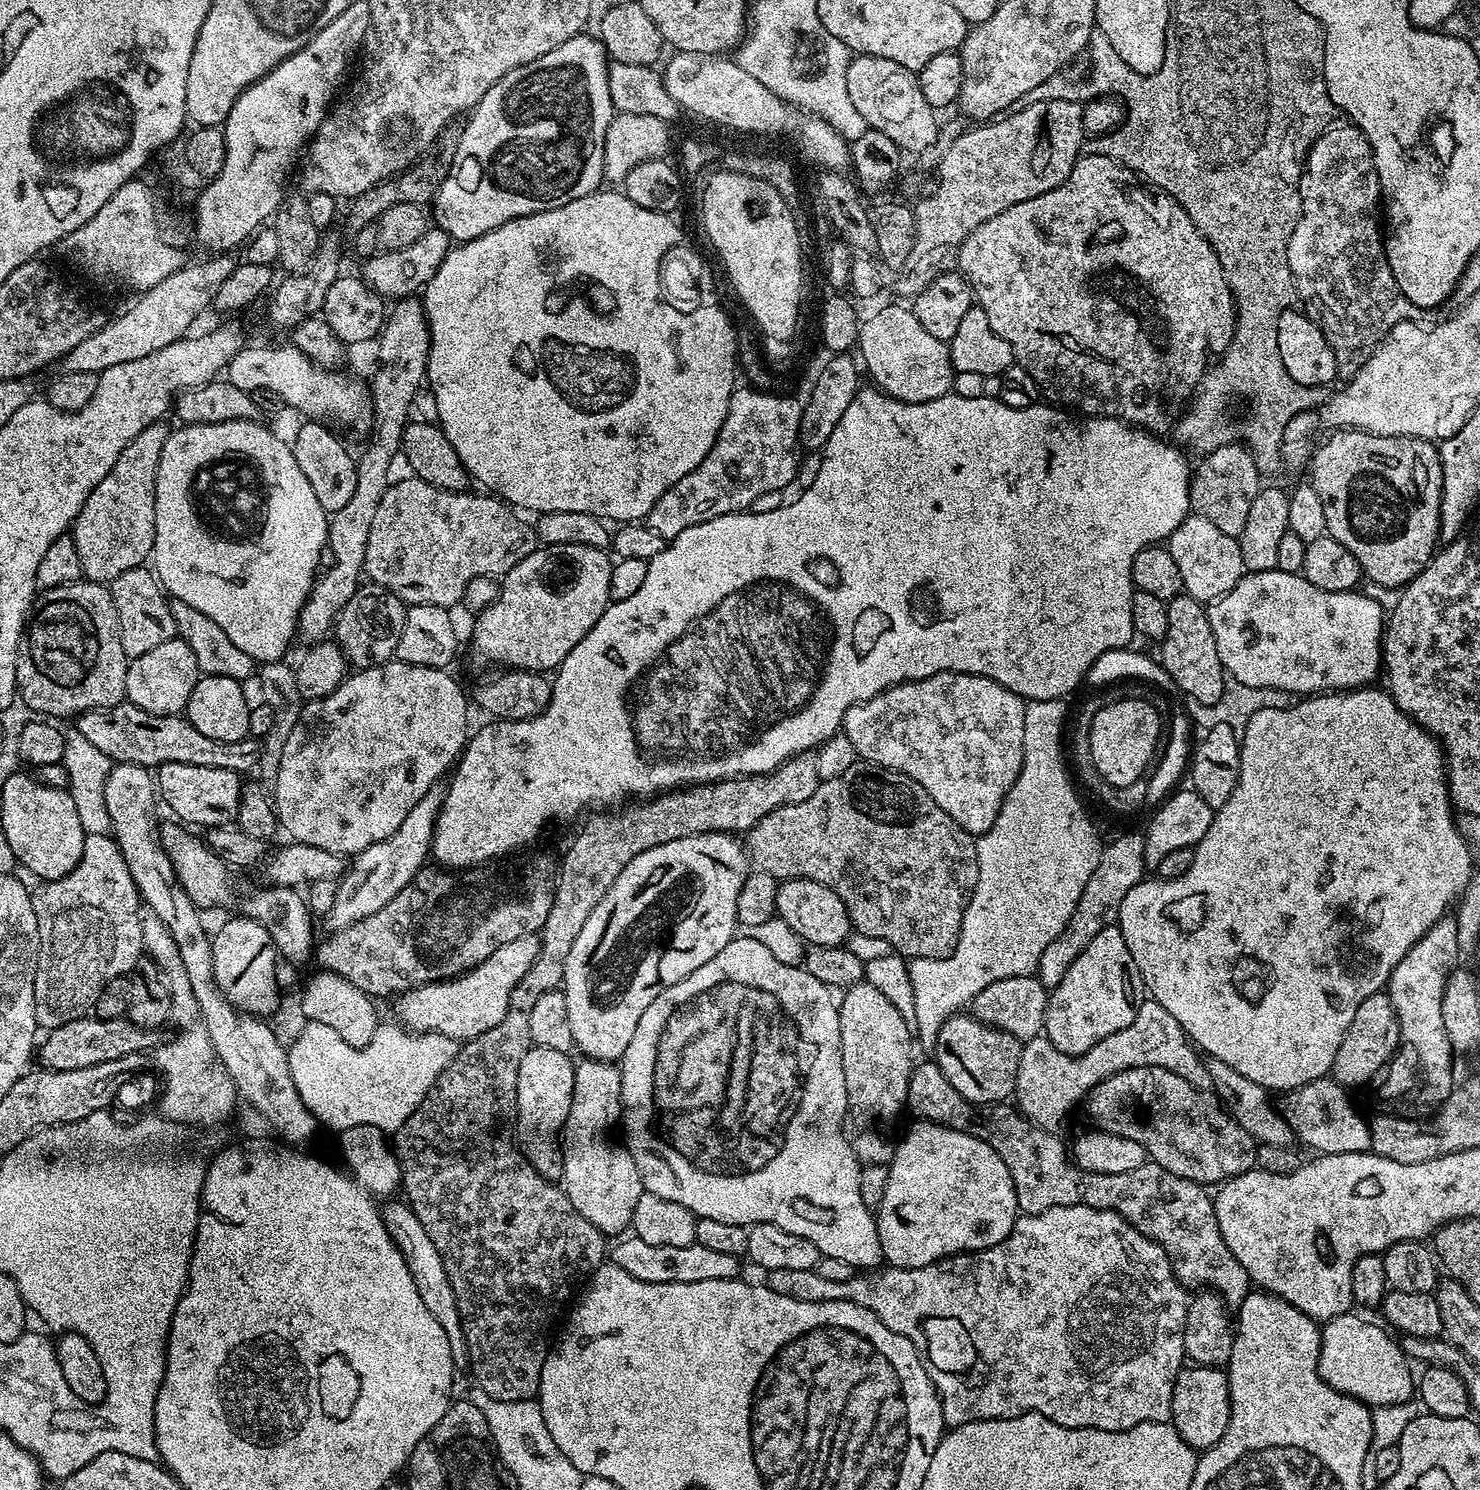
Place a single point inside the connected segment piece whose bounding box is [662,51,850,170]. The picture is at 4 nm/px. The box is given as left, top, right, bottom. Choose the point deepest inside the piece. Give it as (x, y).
(717, 89)

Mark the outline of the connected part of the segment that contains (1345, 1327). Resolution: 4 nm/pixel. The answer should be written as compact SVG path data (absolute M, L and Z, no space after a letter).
M1356 1314L1339 1316L1327 1321L1320 1329L1320 1357L1318 1358L1320 1376L1334 1390L1352 1396L1369 1406L1407 1404L1414 1396L1414 1380L1412 1384L1412 1372L1408 1369L1410 1360L1401 1345L1396 1340L1392 1341L1393 1333L1387 1327L1377 1324L1363 1324Z

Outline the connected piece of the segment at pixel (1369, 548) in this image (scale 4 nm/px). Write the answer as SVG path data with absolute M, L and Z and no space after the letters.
M1336 430L1312 453L1310 483L1318 490L1326 514L1327 535L1333 536L1360 564L1361 573L1385 590L1403 589L1422 571L1438 548L1442 506L1442 462L1439 447L1417 436L1379 436L1363 430Z

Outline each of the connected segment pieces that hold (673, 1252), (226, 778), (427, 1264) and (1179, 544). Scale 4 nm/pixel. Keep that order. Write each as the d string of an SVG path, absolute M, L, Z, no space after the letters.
M635 1234L620 1238L611 1245L611 1263L618 1265L626 1274L651 1284L685 1284L686 1282L710 1282L711 1280L734 1280L741 1275L741 1261L719 1250L694 1243L690 1246L650 1246Z
M170 762L155 769L154 784L158 789L159 799L161 796L165 806L176 815L173 817L185 825L201 828L200 830L222 828L231 825L240 815L241 773L226 769L212 769L210 766Z
M399 1203L390 1205L386 1210L383 1209L384 1228L395 1242L396 1249L404 1255L404 1261L407 1262L410 1274L414 1278L414 1286L418 1286L418 1294L422 1298L426 1310L430 1310L430 1314L434 1314L438 1326L442 1326L442 1330L446 1330L446 1338L450 1342L452 1351L453 1365L457 1369L467 1369L469 1367L468 1347L460 1325L454 1290L450 1286L450 1278L446 1274L446 1266L438 1254L438 1249L434 1247L434 1242L430 1242L430 1234L426 1234L422 1222L418 1222L418 1218L412 1213L412 1209L408 1207L407 1203Z
M1189 514L1181 524L1169 531L1166 547L1170 558L1174 558L1178 571L1182 573L1184 592L1201 602L1211 602L1234 590L1246 571L1237 537L1222 534L1218 526L1195 514Z

